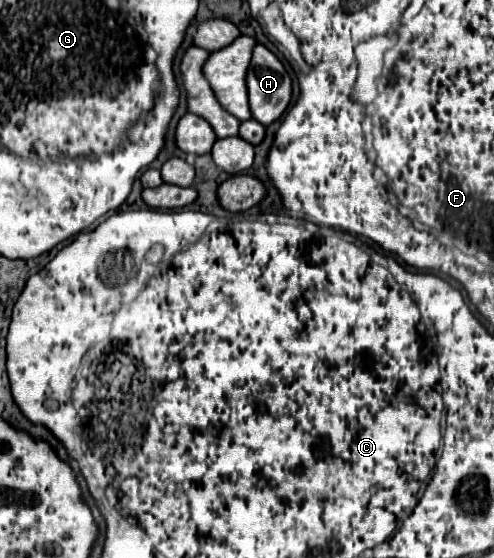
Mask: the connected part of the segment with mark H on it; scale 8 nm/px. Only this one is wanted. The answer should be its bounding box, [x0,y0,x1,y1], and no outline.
[248,44,292,126]

